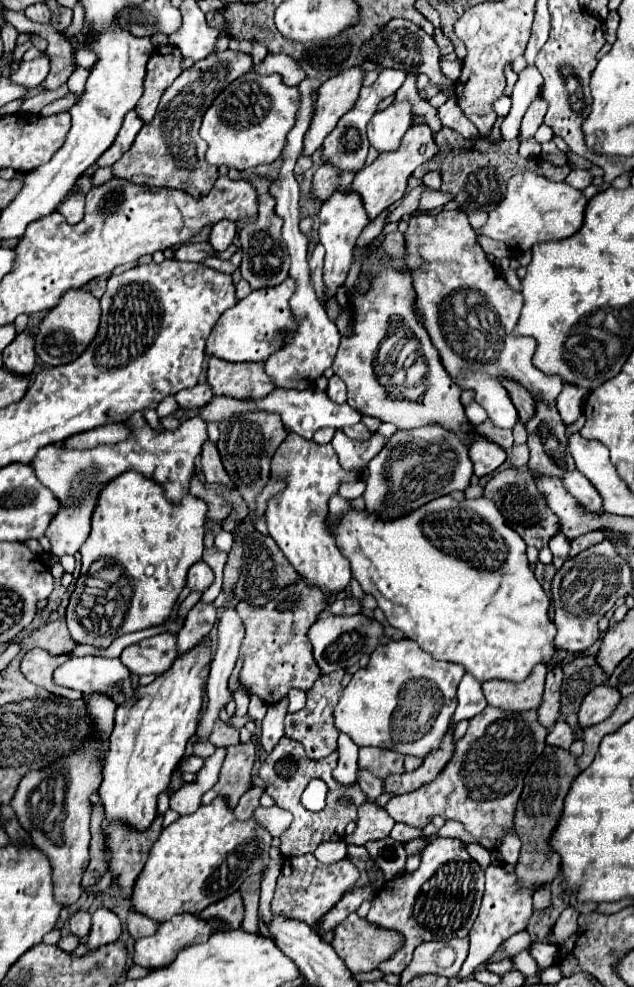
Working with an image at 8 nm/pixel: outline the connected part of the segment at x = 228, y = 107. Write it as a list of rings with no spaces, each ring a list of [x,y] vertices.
[[[255,71],[245,73],[229,83],[203,115],[199,135],[209,145],[207,163],[217,167],[227,165],[237,171],[273,163],[279,159],[287,143],[287,131],[295,125],[297,107],[297,87],[285,87],[279,75],[259,75]]]

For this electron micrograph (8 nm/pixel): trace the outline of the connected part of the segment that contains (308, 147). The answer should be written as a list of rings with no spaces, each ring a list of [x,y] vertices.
[[[353,67],[343,71],[341,75],[335,75],[333,79],[327,79],[319,87],[315,115],[309,131],[305,133],[303,155],[311,157],[323,145],[323,139],[337,125],[337,121],[355,105],[355,99],[359,97],[361,81],[363,81],[363,71],[359,67]]]

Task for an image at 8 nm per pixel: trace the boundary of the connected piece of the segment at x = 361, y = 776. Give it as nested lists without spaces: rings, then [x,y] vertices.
[[[360,769],[357,778],[361,789],[371,801],[375,801],[379,795],[384,793],[384,782],[371,775],[369,771]]]

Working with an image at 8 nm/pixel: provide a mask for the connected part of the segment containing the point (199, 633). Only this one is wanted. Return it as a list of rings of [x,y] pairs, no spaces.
[[[199,601],[189,613],[187,613],[187,621],[183,625],[183,629],[177,635],[179,641],[179,653],[189,651],[191,647],[195,647],[203,637],[207,637],[213,629],[217,621],[217,613],[215,613],[215,605],[213,603],[203,603]]]

